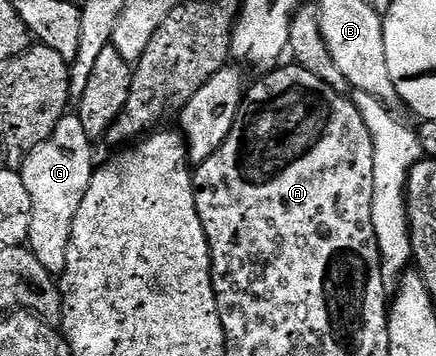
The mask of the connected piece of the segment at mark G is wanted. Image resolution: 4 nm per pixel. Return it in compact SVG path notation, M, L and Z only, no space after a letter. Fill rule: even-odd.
M66 115L47 140L24 154L22 161L25 162L19 166L23 187L27 187L27 195L31 195L31 227L27 247L35 259L39 259L39 263L43 263L43 267L54 275L60 275L65 270L71 227L95 172L93 145L87 131L83 131L80 116Z

